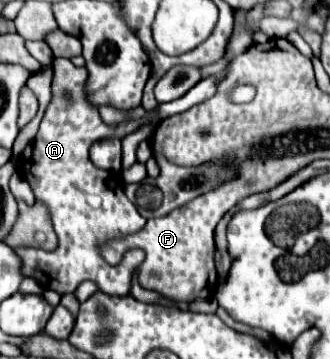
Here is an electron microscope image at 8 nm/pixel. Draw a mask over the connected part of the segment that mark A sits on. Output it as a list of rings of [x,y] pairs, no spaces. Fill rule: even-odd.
[[[54,59],[54,81],[52,81],[52,103],[40,123],[40,131],[34,141],[24,149],[18,171],[30,183],[36,199],[46,205],[52,217],[54,231],[58,235],[58,247],[52,253],[24,253],[16,249],[22,259],[22,273],[36,279],[44,289],[52,289],[60,295],[74,293],[82,281],[92,281],[104,293],[128,295],[132,287],[132,275],[144,253],[140,249],[128,251],[120,265],[108,265],[100,253],[100,245],[112,239],[128,237],[138,233],[146,219],[136,211],[124,193],[120,177],[102,171],[92,165],[88,151],[98,139],[123,139],[142,125],[156,125],[160,121],[156,109],[146,111],[142,119],[128,119],[114,125],[102,121],[98,109],[86,97],[88,71],[76,67],[70,59]],[[70,93],[70,99],[66,99]]]

